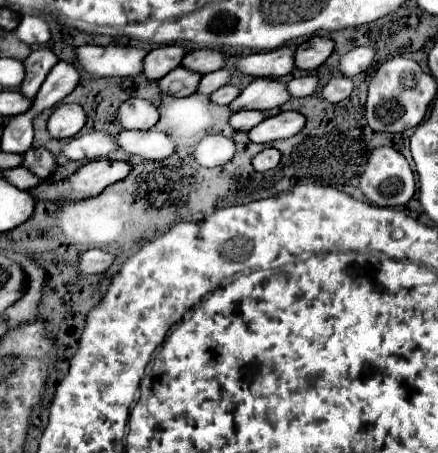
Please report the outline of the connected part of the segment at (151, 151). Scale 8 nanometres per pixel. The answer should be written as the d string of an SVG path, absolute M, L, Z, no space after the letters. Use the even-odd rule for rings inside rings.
M156 129L150 131L120 131L114 137L116 145L124 149L130 155L140 155L144 159L164 159L174 151L172 139L166 133L160 133Z

